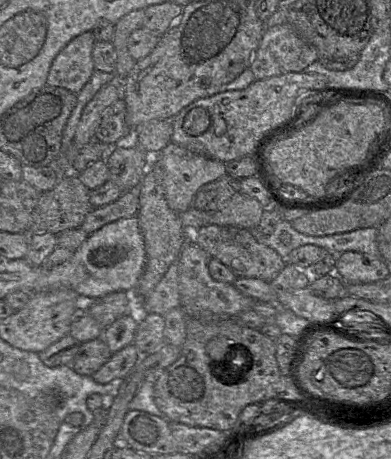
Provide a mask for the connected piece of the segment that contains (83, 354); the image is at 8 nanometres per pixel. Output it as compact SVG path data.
M102 337L79 344L78 351L70 366L84 376L92 376L111 357L112 352Z

